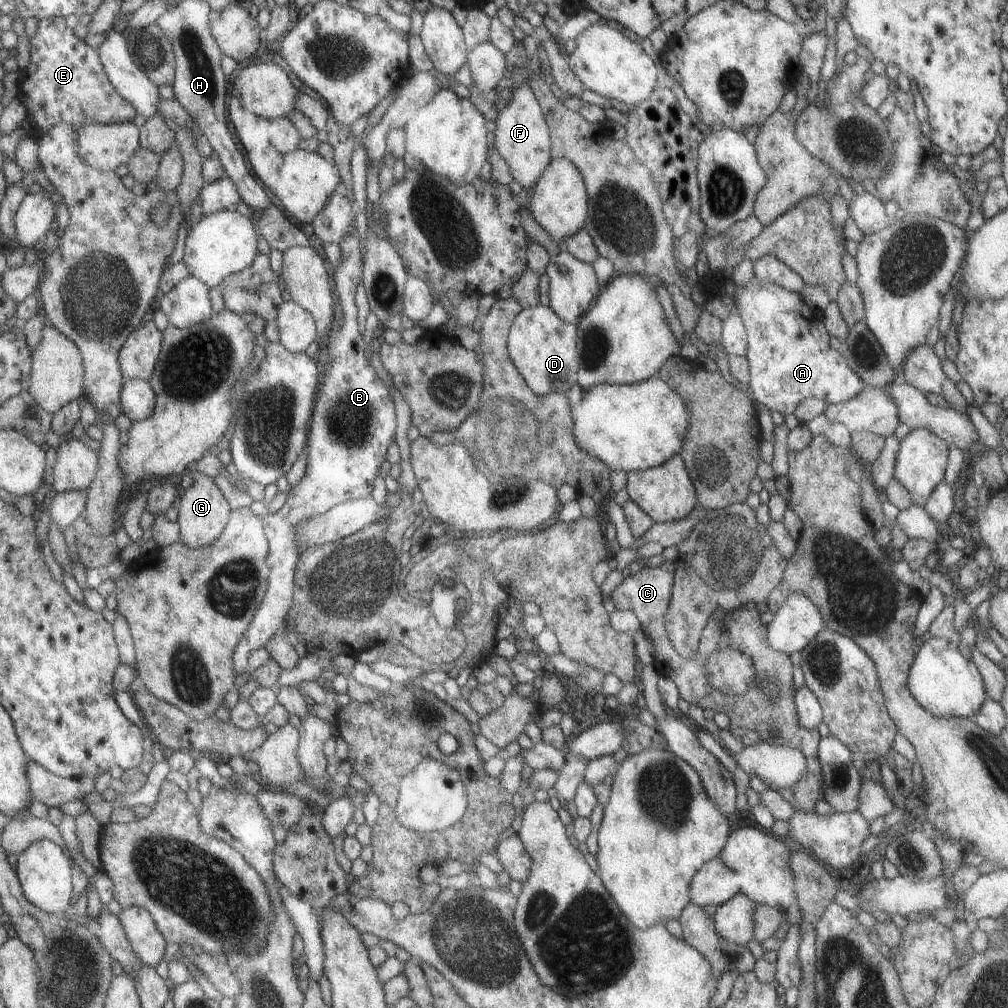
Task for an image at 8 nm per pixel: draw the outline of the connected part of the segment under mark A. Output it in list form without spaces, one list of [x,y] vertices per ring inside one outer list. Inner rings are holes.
[[[751,278],[747,284],[734,287],[733,310],[737,311],[743,323],[746,336],[746,351],[751,396],[768,410],[777,410],[782,416],[791,414],[793,408],[804,398],[817,398],[826,405],[853,398],[864,389],[861,379],[847,366],[841,349],[829,347],[829,334],[819,318],[807,314],[807,307],[798,293],[789,292],[769,282],[759,282]]]

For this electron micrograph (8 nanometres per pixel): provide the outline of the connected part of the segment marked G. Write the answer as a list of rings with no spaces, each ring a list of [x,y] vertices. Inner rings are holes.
[[[191,471],[191,473],[193,484],[179,496],[177,521],[181,528],[181,542],[195,549],[213,544],[224,533],[233,510],[228,498],[225,498],[224,492],[215,482],[215,478],[209,478],[207,474],[201,474],[201,472]]]

